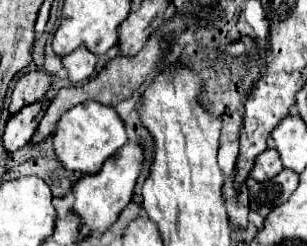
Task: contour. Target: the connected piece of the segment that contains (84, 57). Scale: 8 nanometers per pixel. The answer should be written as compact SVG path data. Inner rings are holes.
M77 48L63 58L63 66L67 68L67 78L73 84L91 78L95 72L95 64L97 64L97 56L87 48Z

